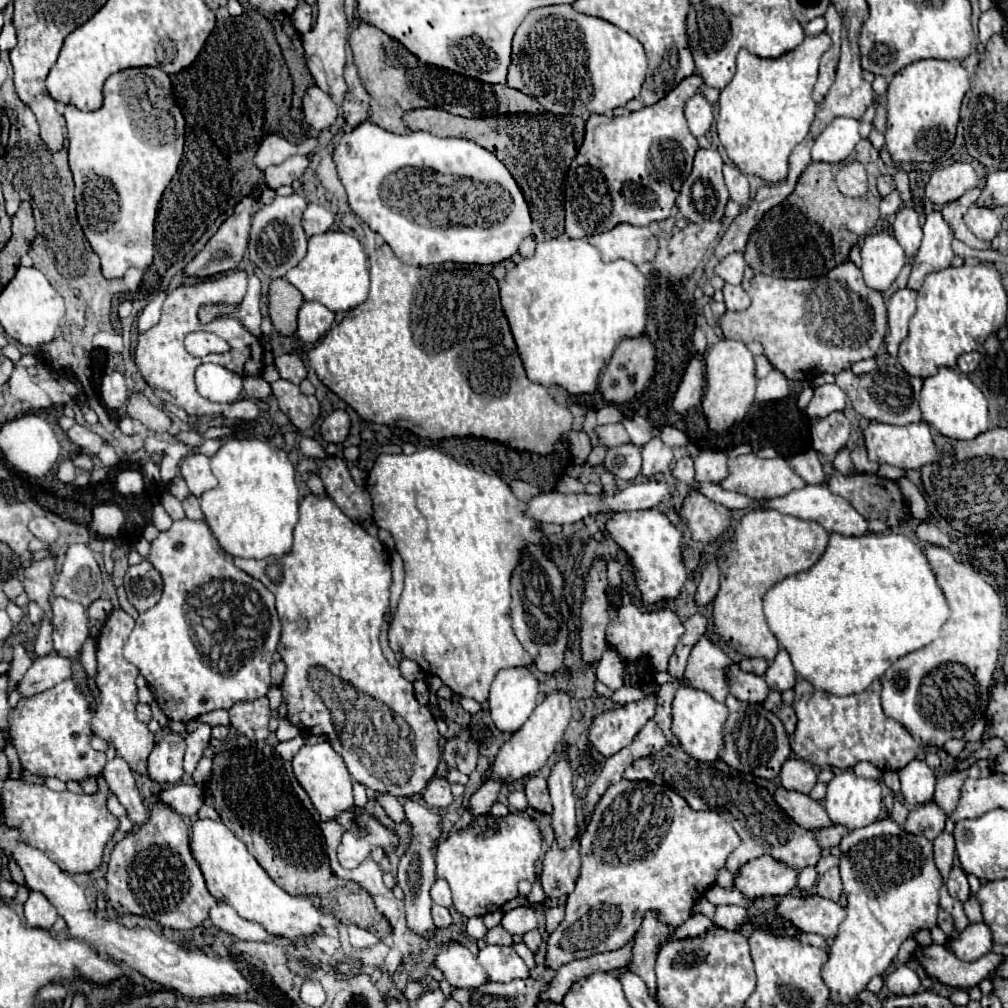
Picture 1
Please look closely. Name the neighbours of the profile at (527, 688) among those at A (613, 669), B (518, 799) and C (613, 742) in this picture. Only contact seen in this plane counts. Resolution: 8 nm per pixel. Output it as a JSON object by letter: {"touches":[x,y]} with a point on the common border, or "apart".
{"A":"apart","B":"apart","C":"apart"}

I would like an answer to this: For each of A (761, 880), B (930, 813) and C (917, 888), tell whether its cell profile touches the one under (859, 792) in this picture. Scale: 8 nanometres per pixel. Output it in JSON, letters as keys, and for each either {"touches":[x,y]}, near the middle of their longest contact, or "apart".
{"A":"apart","B":"apart","C":{"touches":[866,825]}}

